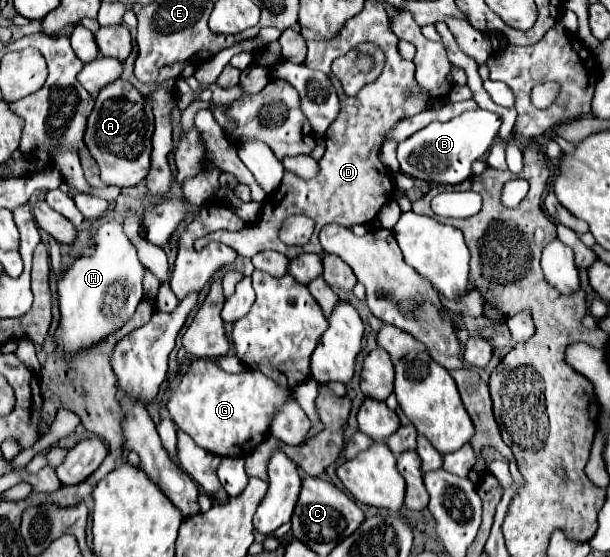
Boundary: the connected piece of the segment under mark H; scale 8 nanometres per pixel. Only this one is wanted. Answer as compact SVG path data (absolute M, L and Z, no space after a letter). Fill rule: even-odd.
M108 221L102 223L94 235L92 241L96 245L92 255L84 255L76 259L74 263L64 270L64 275L58 281L58 303L60 303L60 327L56 331L56 345L62 355L76 353L80 349L86 349L88 345L94 345L102 341L106 335L112 331L120 329L136 311L136 305L142 301L144 291L142 291L142 279L146 273L146 267L138 259L136 245L126 237L122 223L118 221Z

